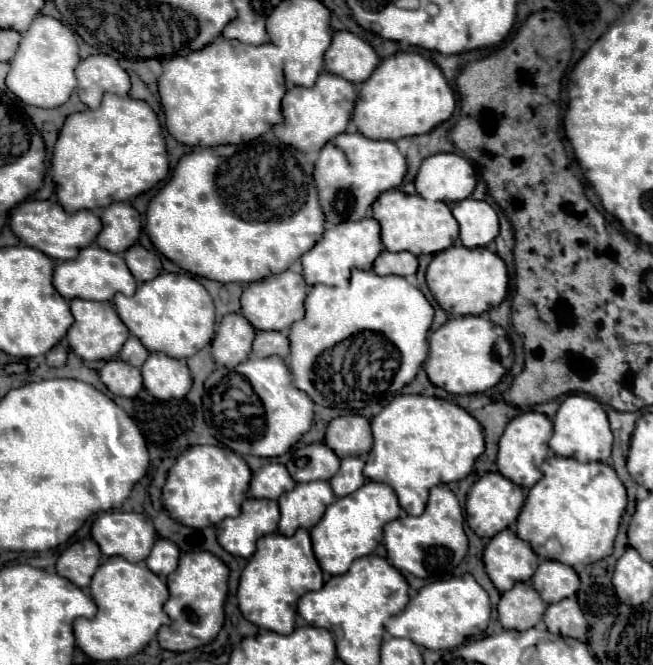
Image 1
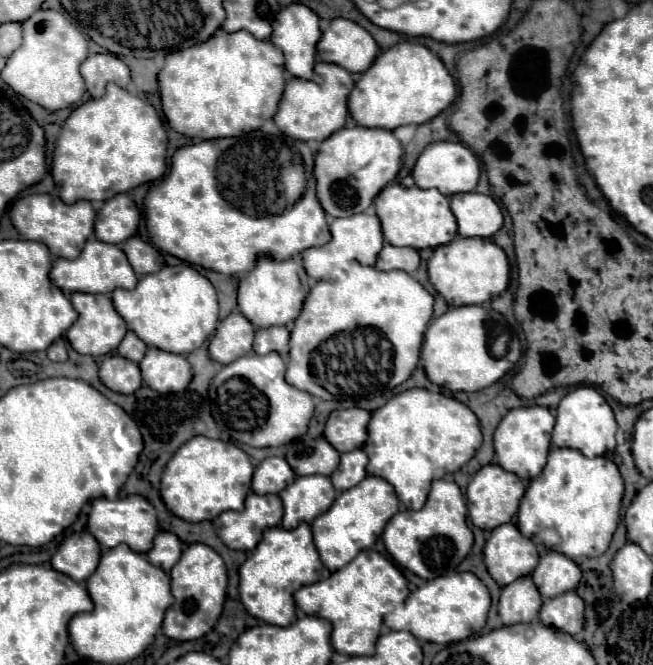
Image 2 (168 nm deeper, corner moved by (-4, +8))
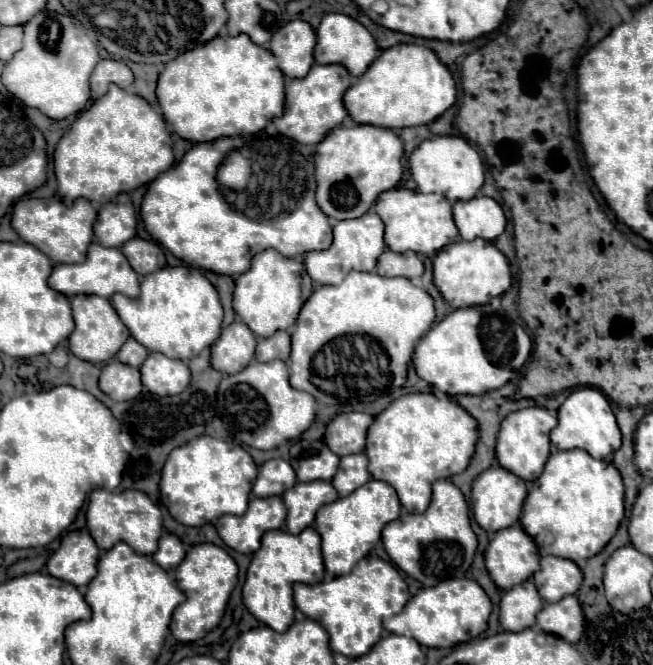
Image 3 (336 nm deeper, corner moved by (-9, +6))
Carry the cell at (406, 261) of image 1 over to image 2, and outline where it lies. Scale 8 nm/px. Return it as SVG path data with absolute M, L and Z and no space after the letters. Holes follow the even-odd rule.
M385 243L381 253L377 255L375 267L381 271L401 269L401 271L411 273L419 267L419 253L413 251L413 247L393 247L393 245Z

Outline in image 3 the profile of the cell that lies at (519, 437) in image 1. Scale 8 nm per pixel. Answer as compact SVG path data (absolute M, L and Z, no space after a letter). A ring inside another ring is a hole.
M526 407L510 413L500 427L498 443L496 443L496 459L510 473L522 477L524 481L534 481L540 477L544 463L550 455L550 431L558 423L556 415L542 407Z

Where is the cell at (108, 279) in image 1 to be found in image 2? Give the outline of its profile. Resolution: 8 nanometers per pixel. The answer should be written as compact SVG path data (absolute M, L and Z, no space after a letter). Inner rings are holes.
M89 239L77 259L55 259L49 277L65 293L113 293L117 287L133 289L137 285L137 275L129 267L125 253L117 245L101 243L99 239Z

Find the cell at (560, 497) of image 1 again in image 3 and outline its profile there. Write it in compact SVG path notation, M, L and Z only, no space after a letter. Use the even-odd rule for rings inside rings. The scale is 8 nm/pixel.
M584 449L556 451L546 461L542 475L534 481L532 491L528 493L522 507L522 527L530 537L538 537L550 533L554 541L548 547L548 553L556 557L566 557L570 561L594 557L604 549L610 537L616 533L620 521L624 517L624 485L618 469L604 459L594 459Z

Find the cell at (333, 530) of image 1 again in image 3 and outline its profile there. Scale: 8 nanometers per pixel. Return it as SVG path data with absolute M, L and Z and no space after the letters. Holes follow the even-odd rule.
M370 479L366 485L358 487L354 493L340 497L338 501L318 509L314 527L322 537L322 557L324 557L324 567L328 575L338 577L338 575L350 573L350 569L362 557L366 557L374 549L374 545L380 541L382 527L398 519L398 515L400 515L398 495L394 493L390 485L376 479Z

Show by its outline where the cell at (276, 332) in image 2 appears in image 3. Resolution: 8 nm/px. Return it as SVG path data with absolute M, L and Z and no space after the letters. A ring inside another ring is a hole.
M278 331L268 339L258 339L256 359L258 361L288 361L290 357L290 335L286 331Z

